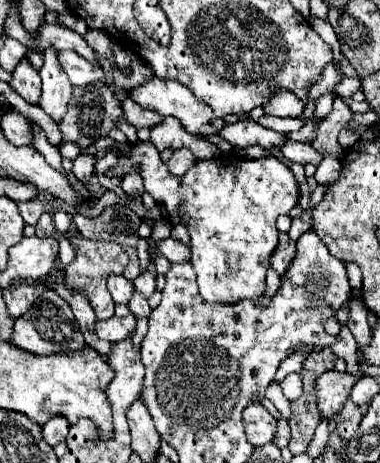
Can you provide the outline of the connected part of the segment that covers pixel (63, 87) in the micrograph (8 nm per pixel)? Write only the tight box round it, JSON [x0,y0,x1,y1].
[39,47,73,121]

